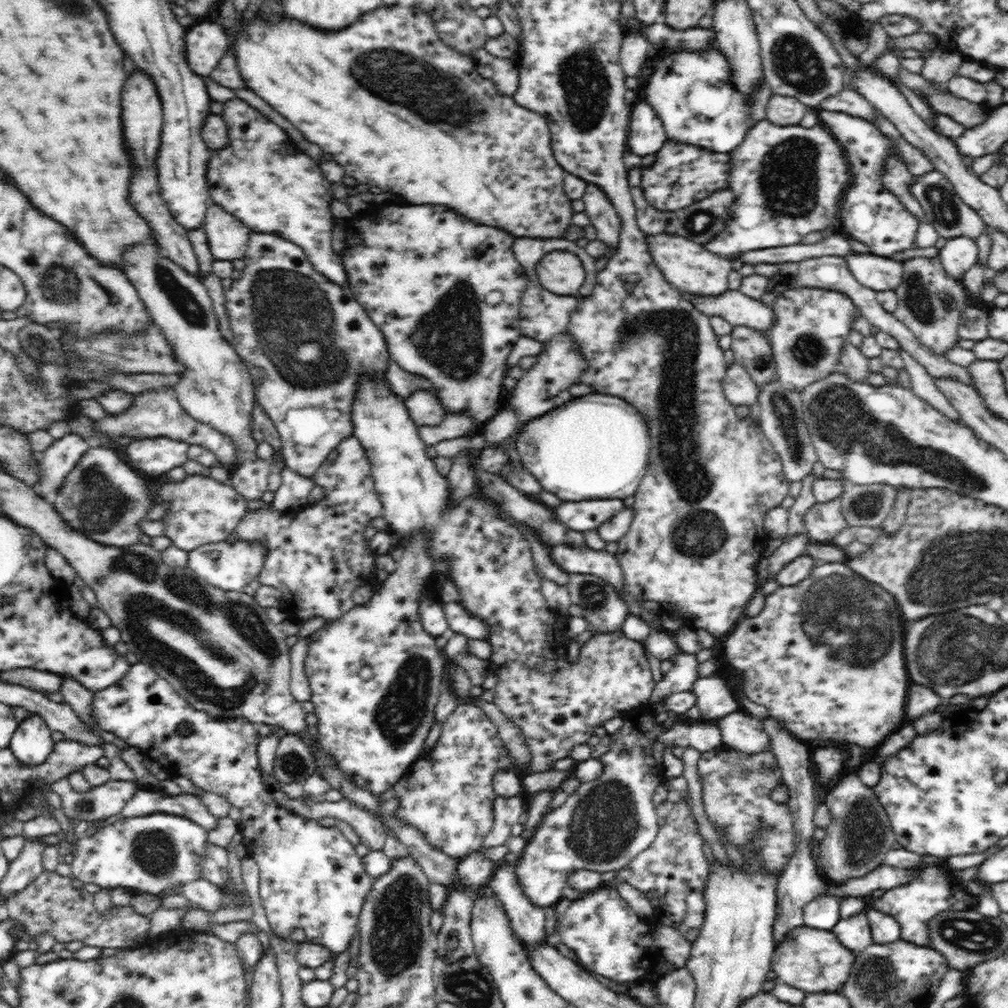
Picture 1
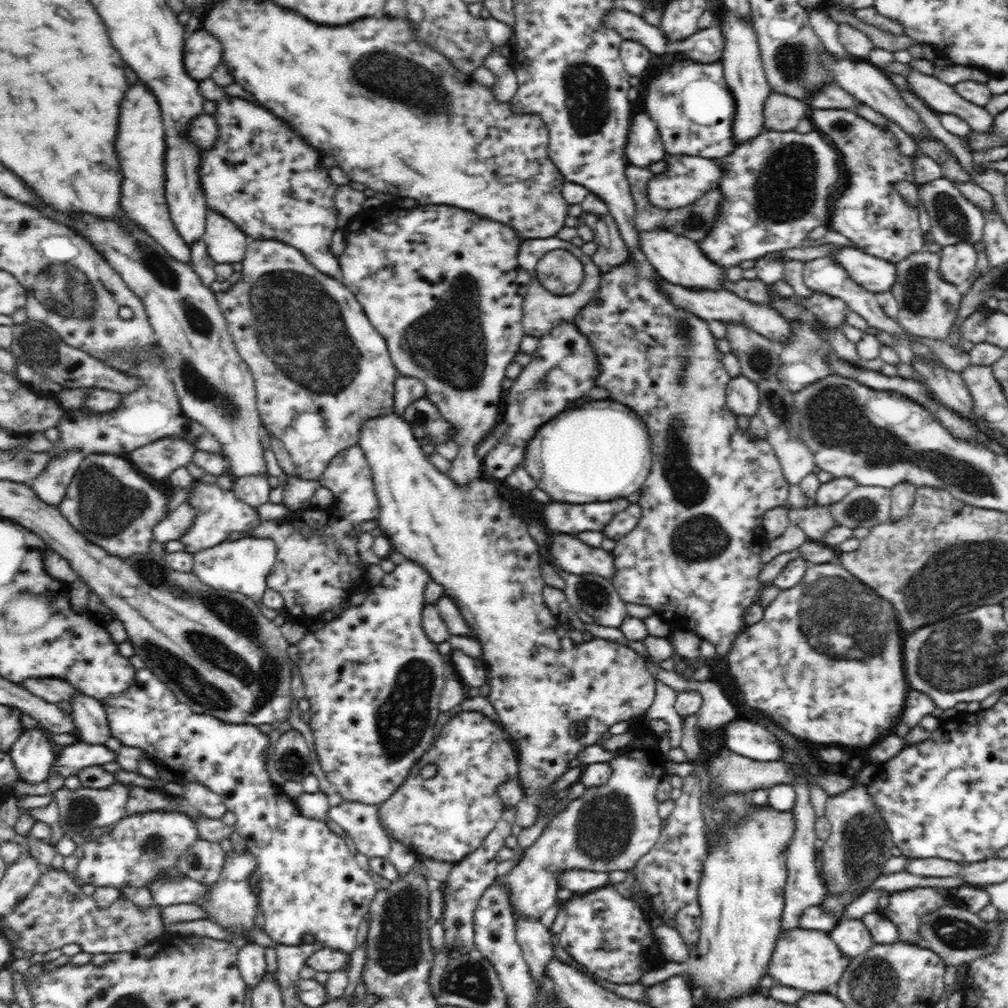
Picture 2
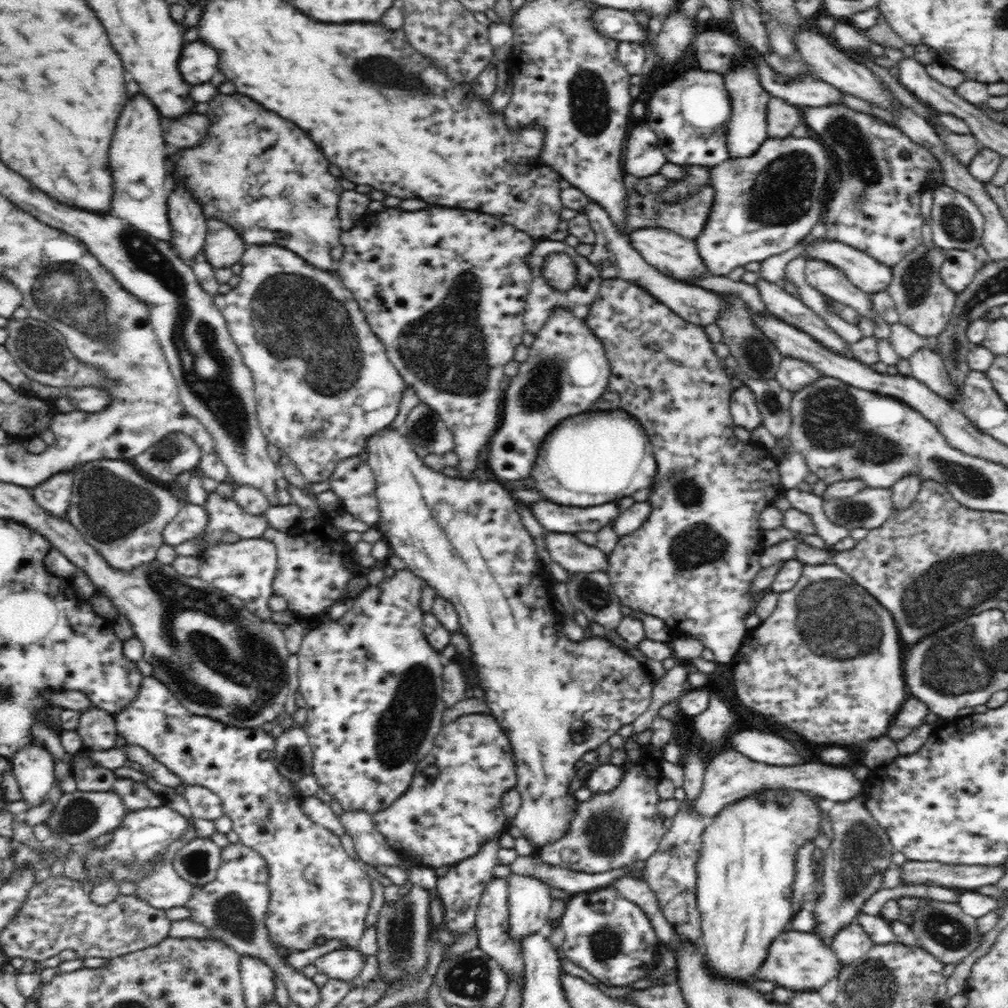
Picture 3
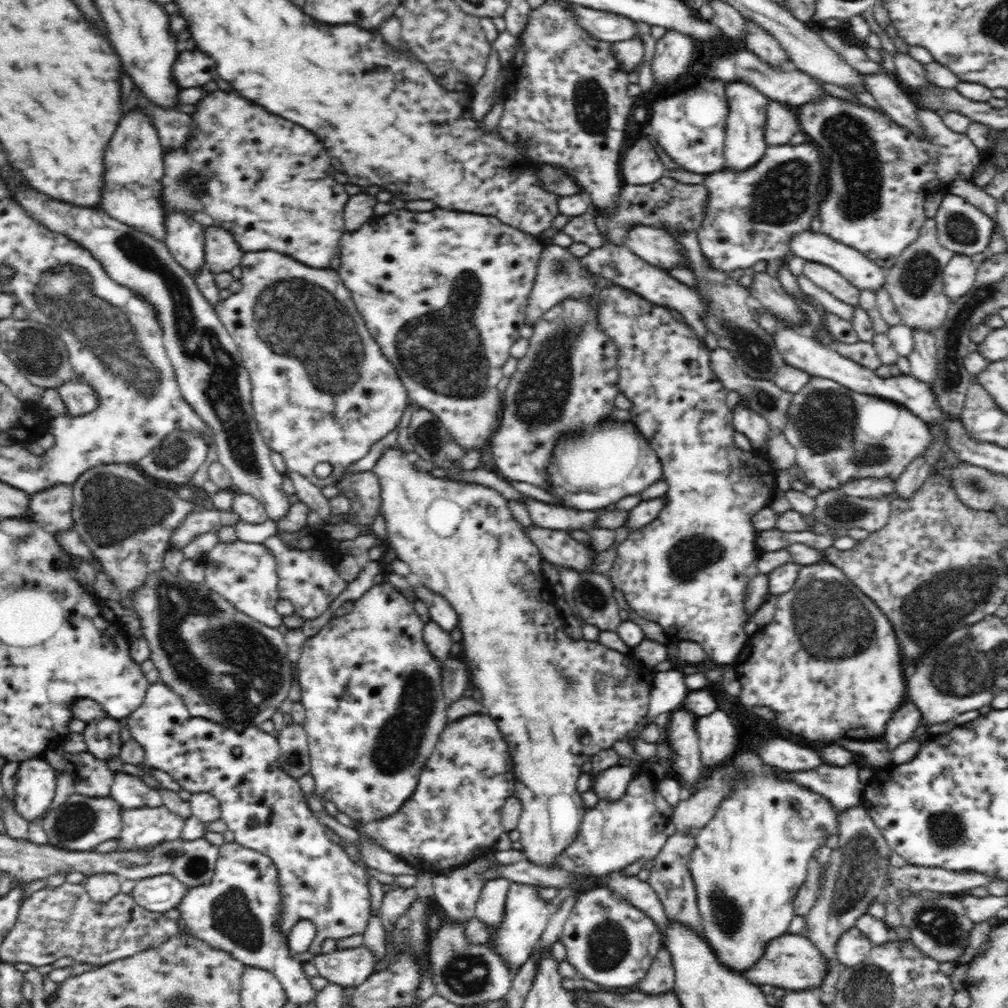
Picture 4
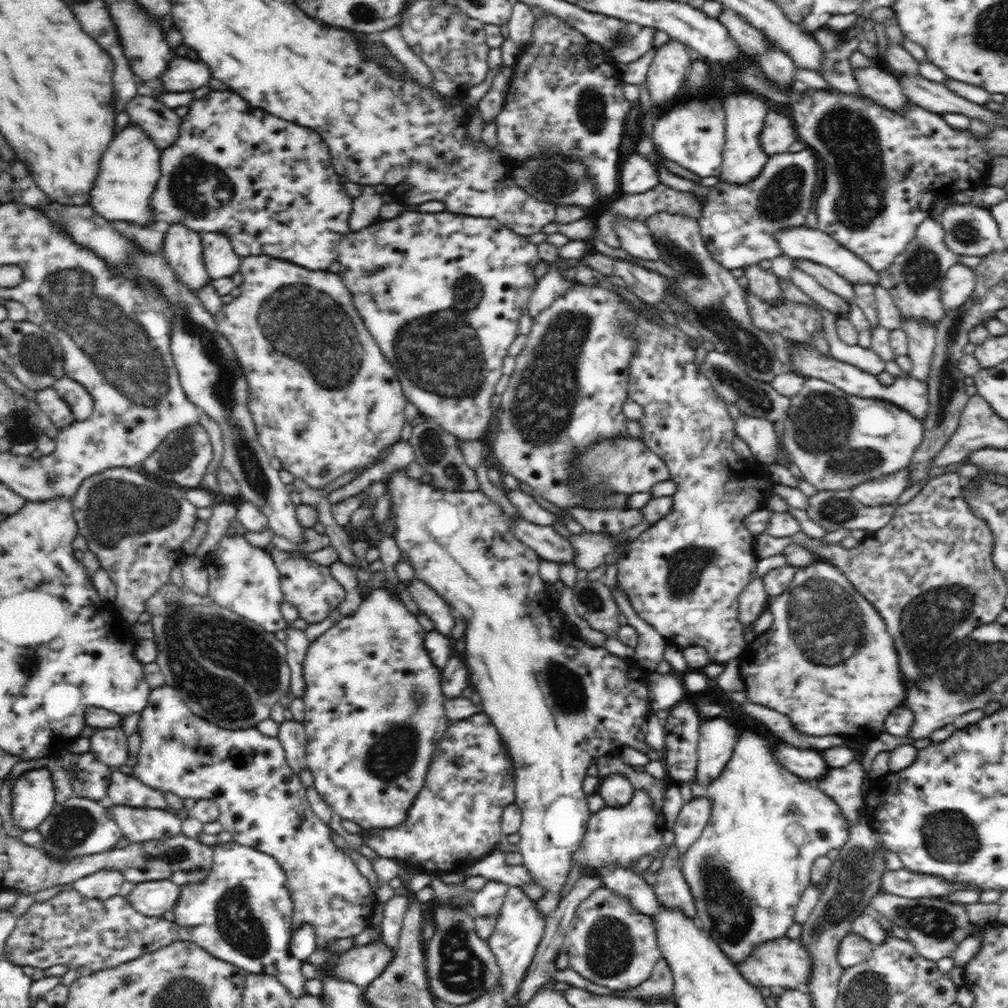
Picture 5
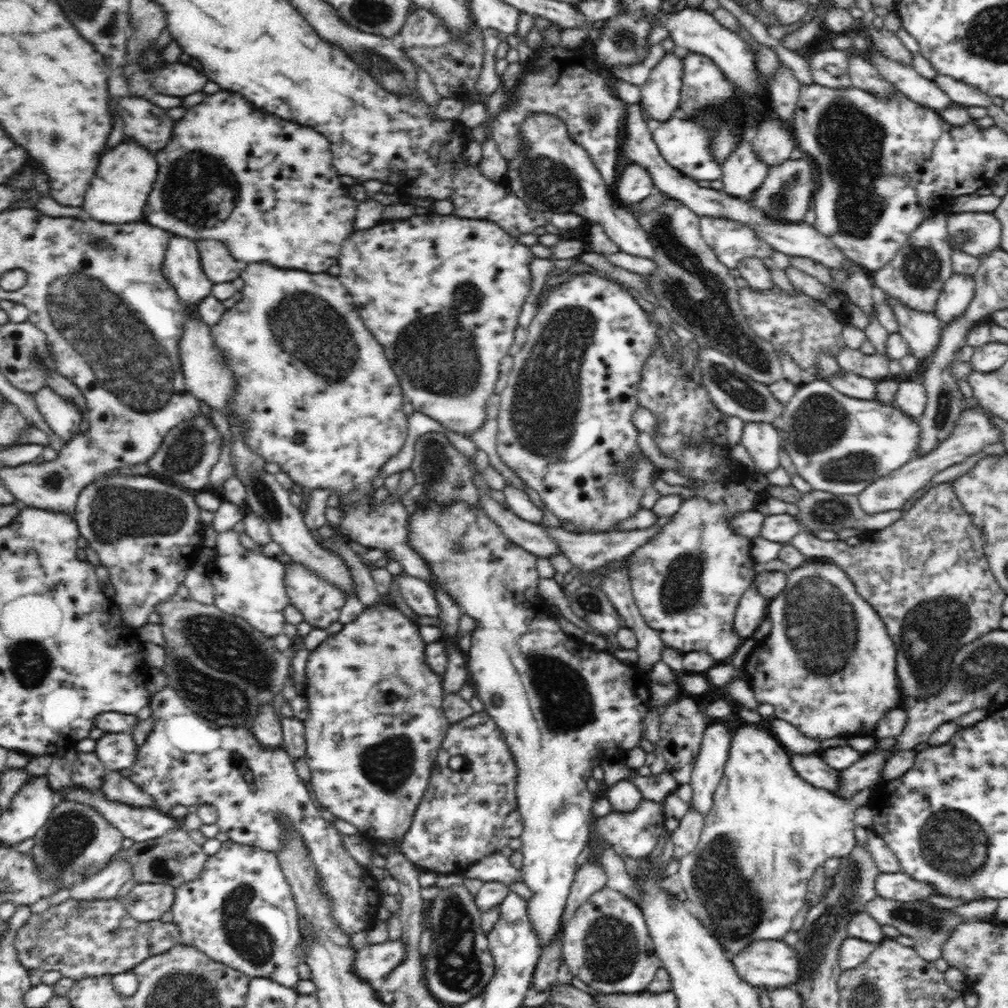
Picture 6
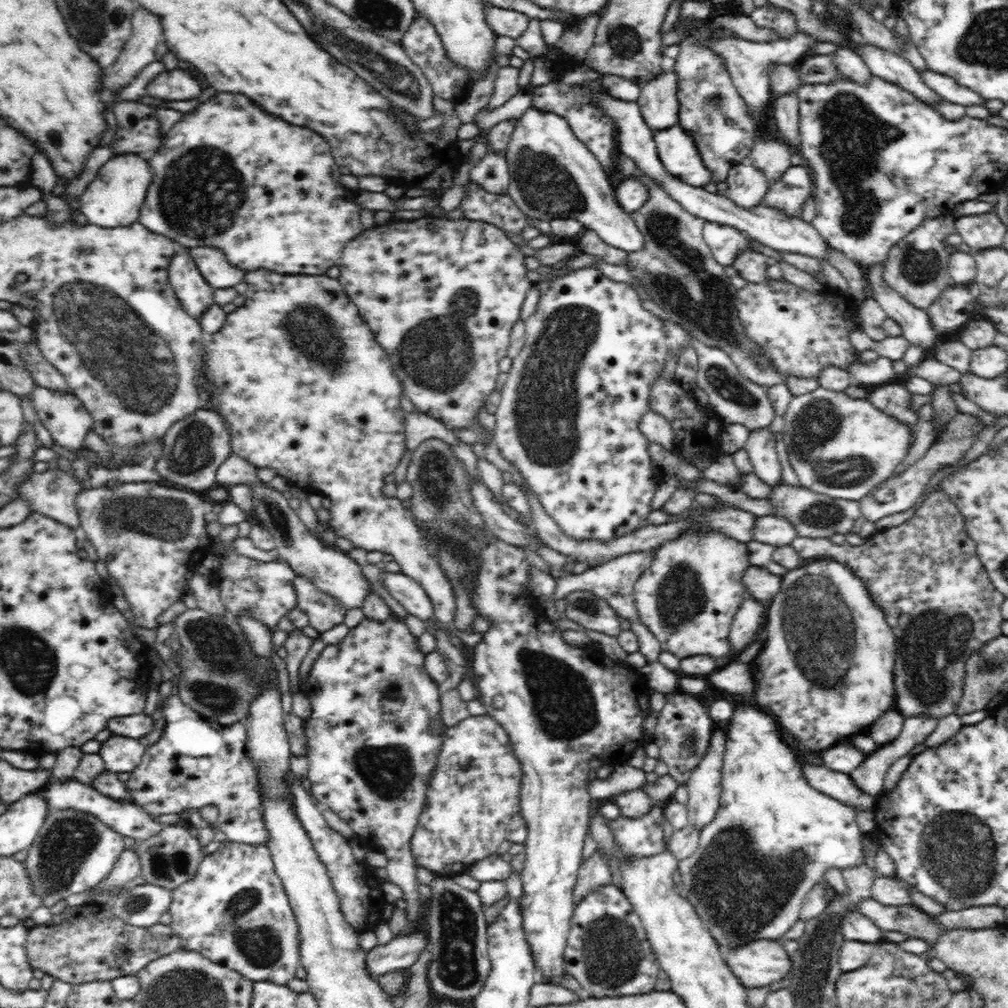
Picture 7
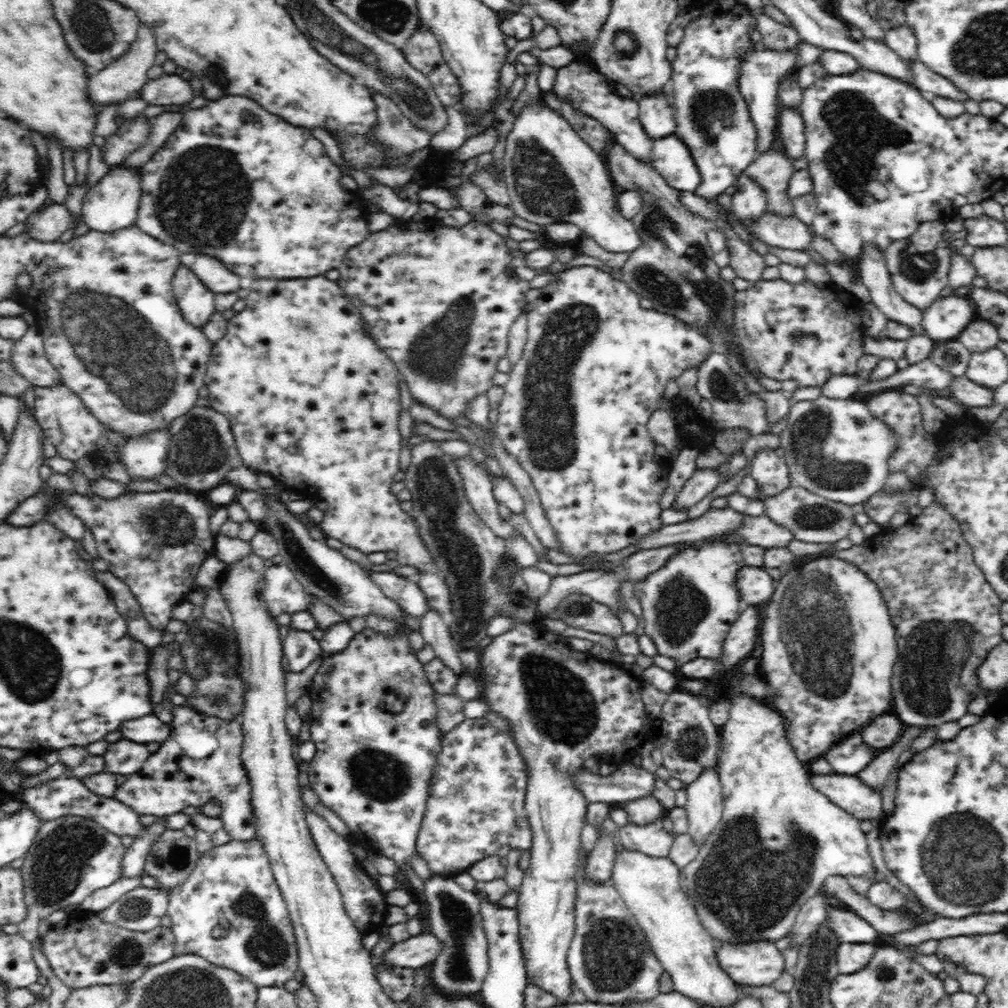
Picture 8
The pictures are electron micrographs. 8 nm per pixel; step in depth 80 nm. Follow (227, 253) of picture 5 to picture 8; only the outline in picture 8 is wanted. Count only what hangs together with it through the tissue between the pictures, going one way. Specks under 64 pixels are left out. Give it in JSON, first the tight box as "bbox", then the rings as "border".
{"bbox":[180,254,246,294],"border":[[[181,254],[180,265],[188,267],[200,279],[200,283],[214,294],[236,293],[246,284],[242,278],[228,270],[224,263],[208,254]]]}

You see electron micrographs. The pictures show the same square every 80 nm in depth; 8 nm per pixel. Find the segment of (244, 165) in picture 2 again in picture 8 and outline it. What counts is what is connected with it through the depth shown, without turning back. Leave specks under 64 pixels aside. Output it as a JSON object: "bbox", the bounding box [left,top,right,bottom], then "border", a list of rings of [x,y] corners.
{"bbox":[135,96,371,284],"border":[[[222,96],[208,101],[199,109],[187,108],[182,113],[183,121],[179,128],[168,137],[163,148],[156,150],[150,160],[140,168],[141,201],[135,225],[144,233],[175,247],[180,253],[208,254],[224,263],[228,270],[242,278],[242,282],[246,284],[254,279],[296,279],[324,275],[328,270],[338,269],[345,261],[346,253],[368,239],[371,233],[363,210],[356,208],[352,202],[347,202],[344,197],[346,191],[342,189],[342,180],[345,178],[343,172],[328,157],[324,145],[312,136],[310,129],[286,122],[245,96]]]}

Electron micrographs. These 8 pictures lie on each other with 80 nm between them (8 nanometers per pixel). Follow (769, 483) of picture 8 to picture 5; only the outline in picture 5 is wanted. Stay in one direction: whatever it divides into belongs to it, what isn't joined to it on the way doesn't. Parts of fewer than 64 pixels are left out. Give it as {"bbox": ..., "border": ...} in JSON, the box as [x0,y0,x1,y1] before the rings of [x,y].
{"bbox":[735,414,778,467],"border":[[[740,414],[735,421],[736,434],[746,442],[752,458],[766,467],[774,464],[778,437],[769,420]]]}

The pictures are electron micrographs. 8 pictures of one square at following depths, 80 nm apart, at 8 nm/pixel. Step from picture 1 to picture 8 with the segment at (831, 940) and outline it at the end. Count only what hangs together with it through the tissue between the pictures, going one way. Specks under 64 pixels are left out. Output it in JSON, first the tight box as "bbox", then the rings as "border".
{"bbox":[715,941,785,987],"border":[[[774,941],[750,943],[720,942],[715,947],[715,955],[722,970],[738,985],[759,987],[772,985],[785,971],[783,951],[780,951]]]}

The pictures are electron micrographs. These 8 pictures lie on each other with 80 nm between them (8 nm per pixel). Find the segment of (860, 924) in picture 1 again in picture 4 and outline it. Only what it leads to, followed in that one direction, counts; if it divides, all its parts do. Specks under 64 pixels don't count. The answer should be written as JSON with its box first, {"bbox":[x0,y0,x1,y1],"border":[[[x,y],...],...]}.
{"bbox":[836,926,873,967],"border":[[[855,926],[846,930],[836,942],[836,958],[843,967],[851,967],[866,958],[873,942]]]}

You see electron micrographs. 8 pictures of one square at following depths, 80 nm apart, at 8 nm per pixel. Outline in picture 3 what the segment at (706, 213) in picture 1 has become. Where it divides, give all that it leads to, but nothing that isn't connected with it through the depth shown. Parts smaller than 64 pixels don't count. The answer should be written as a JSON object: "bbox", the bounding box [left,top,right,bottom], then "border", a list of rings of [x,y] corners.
{"bbox":[624,172,714,240],"border":[[[625,172],[624,182],[627,184],[628,193],[628,210],[625,218],[625,228],[628,233],[642,228],[660,227],[683,236],[684,239],[696,240],[698,235],[702,234],[714,202],[714,189],[710,185],[706,185],[696,192],[689,194],[681,201],[666,203],[666,201],[660,201],[655,193],[658,190],[662,190],[668,184],[668,180],[668,178],[660,173],[654,174],[654,176],[646,176],[646,178],[638,178]]]}

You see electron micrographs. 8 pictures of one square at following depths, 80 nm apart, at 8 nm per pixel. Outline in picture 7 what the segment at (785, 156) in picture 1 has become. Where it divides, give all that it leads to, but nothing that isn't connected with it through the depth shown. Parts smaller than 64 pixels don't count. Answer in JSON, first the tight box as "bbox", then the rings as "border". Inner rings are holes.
{"bbox":[704,164,813,267],"border":[[[806,164],[791,165],[780,180],[769,185],[763,204],[786,213],[791,217],[800,217],[804,201],[813,196],[813,180]],[[705,222],[704,241],[708,244],[716,262],[722,267],[732,266],[742,250],[758,252],[759,245],[733,226],[716,222]]]}

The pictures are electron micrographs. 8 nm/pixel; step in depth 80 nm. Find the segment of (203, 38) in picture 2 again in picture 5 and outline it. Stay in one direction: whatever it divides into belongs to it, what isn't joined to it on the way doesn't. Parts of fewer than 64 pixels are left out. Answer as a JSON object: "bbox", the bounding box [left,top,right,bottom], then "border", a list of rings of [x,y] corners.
{"bbox":[161,57,210,92],"border":[[[174,57],[161,74],[165,92],[188,92],[206,86],[210,80],[210,70],[202,62],[194,62],[188,57]]]}

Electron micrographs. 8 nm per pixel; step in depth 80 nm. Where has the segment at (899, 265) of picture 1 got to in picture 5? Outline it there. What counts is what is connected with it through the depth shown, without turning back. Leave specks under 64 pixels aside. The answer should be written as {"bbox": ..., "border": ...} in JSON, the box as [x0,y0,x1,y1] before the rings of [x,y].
{"bbox":[774,226,880,287],"border":[[[799,226],[782,230],[782,232],[776,232],[774,236],[776,236],[776,241],[778,241],[782,253],[792,260],[810,260],[817,264],[822,264],[834,270],[839,276],[842,276],[853,285],[861,284],[877,287],[880,284],[880,274],[878,271],[872,269],[870,265],[866,265],[860,257],[849,252],[848,249],[844,249],[844,247],[837,244],[830,235],[820,230]]]}

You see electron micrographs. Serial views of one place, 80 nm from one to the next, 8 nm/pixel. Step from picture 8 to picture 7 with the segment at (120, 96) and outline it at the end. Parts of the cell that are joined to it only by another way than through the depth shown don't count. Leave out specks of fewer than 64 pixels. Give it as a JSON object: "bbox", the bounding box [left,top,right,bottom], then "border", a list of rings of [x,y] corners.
{"bbox":[100,6,164,92],"border":[[[136,6],[132,14],[132,25],[132,35],[124,45],[118,60],[102,74],[100,88],[106,92],[126,88],[142,68],[156,61],[154,52],[164,32],[160,26],[160,17],[141,6]]]}

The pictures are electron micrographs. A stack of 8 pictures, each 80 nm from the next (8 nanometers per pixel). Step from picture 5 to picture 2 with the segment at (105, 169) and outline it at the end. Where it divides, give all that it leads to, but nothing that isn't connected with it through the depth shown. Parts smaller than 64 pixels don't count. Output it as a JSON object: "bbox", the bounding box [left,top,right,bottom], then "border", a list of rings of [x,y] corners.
{"bbox":[116,82,191,265],"border":[[[138,82],[126,92],[120,110],[116,156],[120,162],[120,172],[124,174],[120,197],[122,212],[126,212],[136,226],[156,240],[172,259],[191,265],[190,245],[176,231],[164,194],[165,134],[160,105],[151,91],[142,84]]]}

